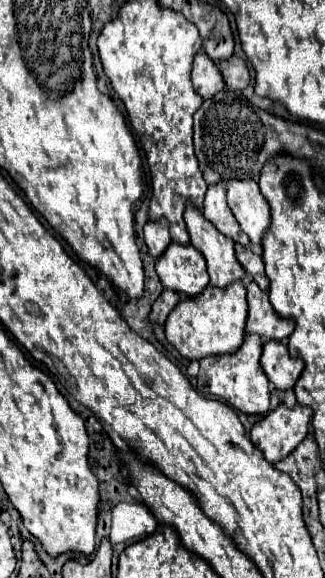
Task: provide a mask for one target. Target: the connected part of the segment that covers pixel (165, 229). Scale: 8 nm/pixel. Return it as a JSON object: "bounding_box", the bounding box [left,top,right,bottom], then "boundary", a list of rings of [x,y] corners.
{"bounding_box":[143,217,171,259],"boundary":[[[165,217],[159,221],[147,221],[143,231],[145,231],[145,243],[149,247],[149,253],[153,259],[157,259],[167,249],[167,245],[171,243],[169,221],[165,221]]]}

